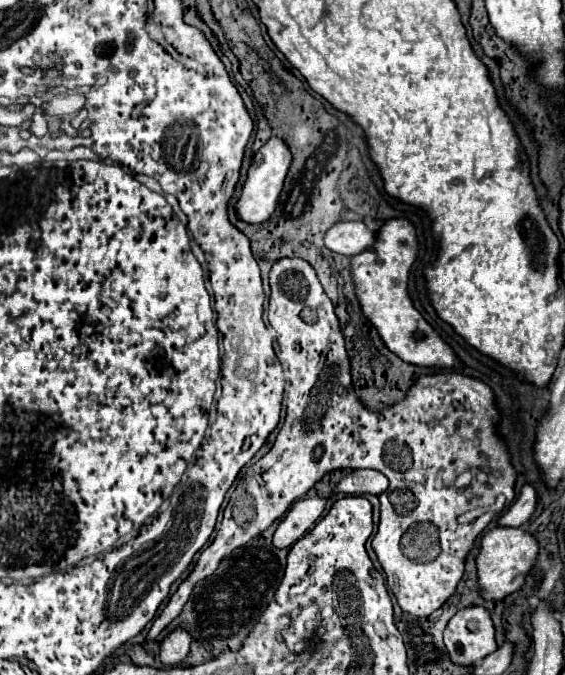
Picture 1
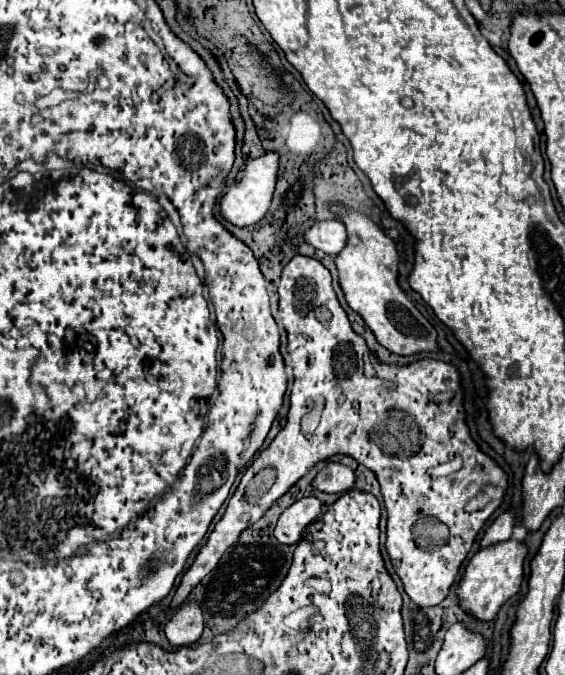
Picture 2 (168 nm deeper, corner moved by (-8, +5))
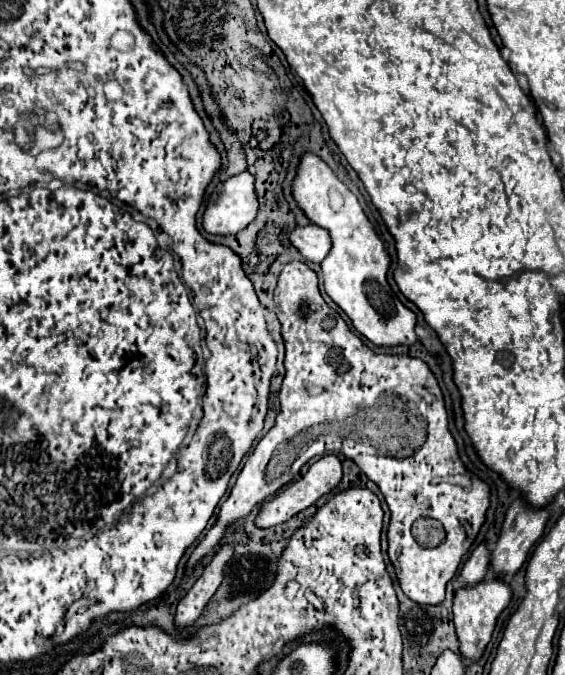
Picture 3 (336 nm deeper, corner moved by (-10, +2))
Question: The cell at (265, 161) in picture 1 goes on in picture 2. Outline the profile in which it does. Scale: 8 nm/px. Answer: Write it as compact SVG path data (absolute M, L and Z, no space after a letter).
M267 150L263 156L251 160L245 164L245 168L237 174L235 184L229 188L229 192L221 198L221 214L235 226L251 226L257 224L269 210L271 198L277 184L277 172L279 172L279 154Z

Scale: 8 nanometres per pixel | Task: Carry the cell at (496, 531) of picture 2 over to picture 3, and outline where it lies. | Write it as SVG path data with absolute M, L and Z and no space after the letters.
M481 543L471 557L467 559L467 563L463 565L461 575L457 577L457 581L453 583L453 589L459 591L463 587L475 587L477 583L481 583L489 573L489 549L485 547L485 543Z

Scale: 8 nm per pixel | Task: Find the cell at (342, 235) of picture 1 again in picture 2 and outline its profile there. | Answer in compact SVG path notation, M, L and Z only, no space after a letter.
M323 220L315 222L311 230L305 234L305 240L315 248L323 250L325 254L339 254L349 240L347 228L339 220Z

